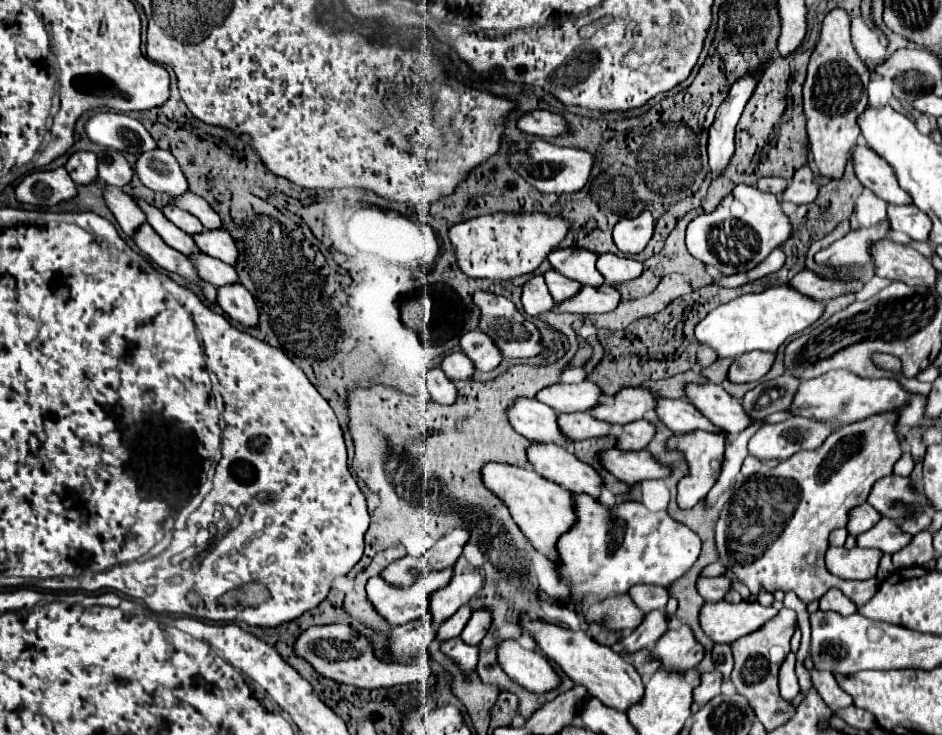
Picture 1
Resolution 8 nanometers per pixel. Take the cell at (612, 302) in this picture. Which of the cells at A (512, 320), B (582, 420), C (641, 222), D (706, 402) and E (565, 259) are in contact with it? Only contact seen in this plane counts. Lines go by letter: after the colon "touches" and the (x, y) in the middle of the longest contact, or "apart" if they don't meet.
A: apart
B: apart
C: apart
D: apart
E: touches (593, 285)

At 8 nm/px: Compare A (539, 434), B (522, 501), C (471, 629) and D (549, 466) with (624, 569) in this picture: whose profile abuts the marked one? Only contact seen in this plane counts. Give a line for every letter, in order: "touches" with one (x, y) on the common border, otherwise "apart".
A: apart
B: touches (567, 531)
C: apart
D: touches (588, 495)

